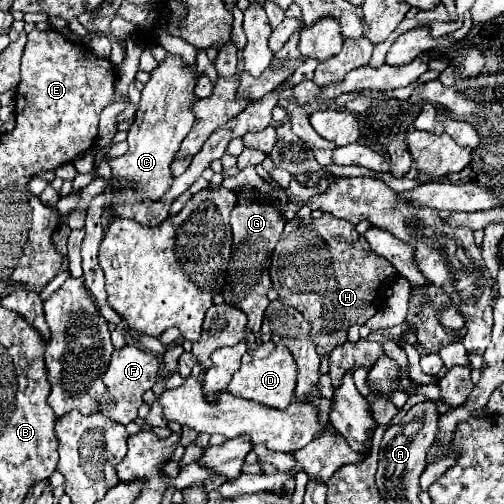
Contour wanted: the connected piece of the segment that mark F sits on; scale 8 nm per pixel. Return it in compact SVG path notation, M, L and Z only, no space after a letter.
M122 347L120 351L114 351L112 361L104 373L104 385L106 385L106 393L100 399L100 407L98 411L106 417L110 417L112 421L120 423L120 425L128 425L136 419L138 415L138 407L142 405L142 395L158 381L158 371L160 371L160 361L138 347Z

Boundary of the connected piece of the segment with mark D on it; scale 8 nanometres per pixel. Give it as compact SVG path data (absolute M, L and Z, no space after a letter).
M276 347L264 359L252 361L248 365L242 363L230 381L228 393L242 397L242 399L256 401L256 403L264 403L274 409L286 409L294 399L294 387L296 387L296 361L288 349Z

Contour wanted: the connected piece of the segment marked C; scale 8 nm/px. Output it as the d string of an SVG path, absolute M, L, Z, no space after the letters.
M168 55L164 63L160 63L152 71L150 81L142 89L136 121L128 131L130 149L122 157L108 161L112 167L108 187L112 191L132 189L136 193L136 201L158 201L168 191L168 185L172 185L174 181L170 173L170 163L180 149L182 139L192 129L192 101L196 101L192 69L186 67L178 55Z

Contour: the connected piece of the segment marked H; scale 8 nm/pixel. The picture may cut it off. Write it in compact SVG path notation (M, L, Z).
M322 215L320 219L308 219L306 223L302 219L286 221L284 233L272 253L270 279L272 279L272 289L278 293L278 301L288 307L294 307L310 323L310 337L316 345L316 353L322 359L336 345L342 345L346 341L348 329L352 325L364 325L370 317L374 317L378 309L382 309L386 301L386 291L398 279L398 271L392 263L388 263L384 257L376 255L370 249L368 241L364 239L364 235L356 231L354 223Z

